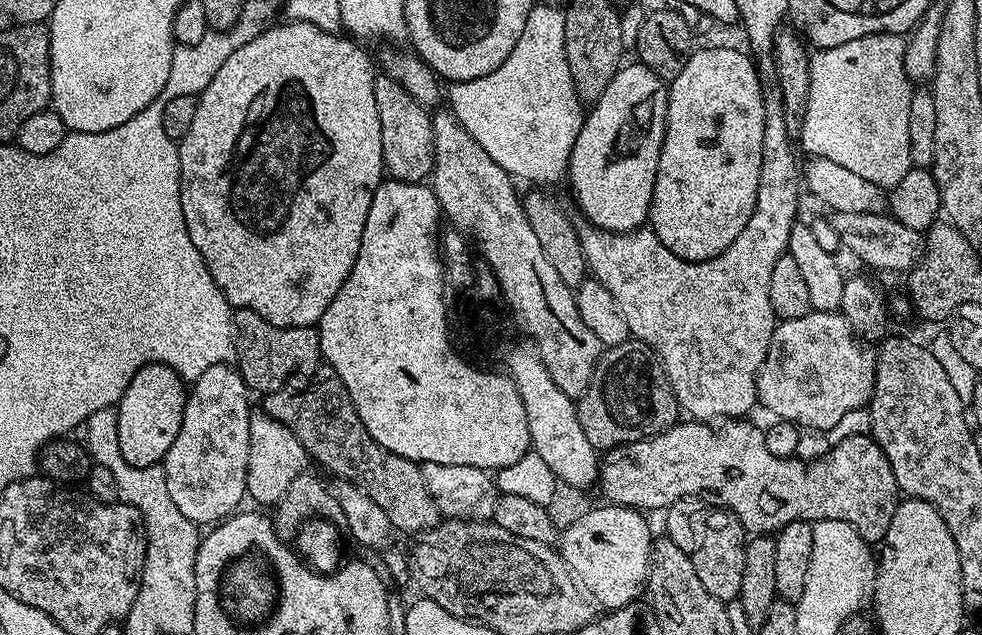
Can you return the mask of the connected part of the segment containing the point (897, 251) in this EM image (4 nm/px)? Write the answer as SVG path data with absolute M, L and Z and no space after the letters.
M832 212L832 228L836 236L861 260L872 268L881 268L884 272L901 272L907 274L921 260L926 247L925 237L910 226L902 226L890 214L842 214Z

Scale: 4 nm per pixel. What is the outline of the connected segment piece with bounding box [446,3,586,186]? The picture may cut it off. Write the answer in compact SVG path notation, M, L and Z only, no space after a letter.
M537 3L526 18L522 38L518 38L514 50L510 50L502 66L482 78L455 81L449 87L452 89L446 92L447 107L468 131L470 138L474 138L474 142L478 142L478 146L482 146L482 150L486 150L486 154L490 154L490 158L494 158L494 162L498 162L509 176L517 181L529 180L532 186L544 186L540 184L565 179L572 147L580 127L584 125L586 112L570 78L570 66L566 66L565 34L564 12L552 4Z

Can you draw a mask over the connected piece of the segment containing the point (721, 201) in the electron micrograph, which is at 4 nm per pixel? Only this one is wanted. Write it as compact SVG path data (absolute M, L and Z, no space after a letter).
M700 48L668 84L668 113L654 182L650 228L678 258L709 260L722 254L742 234L758 198L758 174L762 170L764 90L753 57L736 48Z

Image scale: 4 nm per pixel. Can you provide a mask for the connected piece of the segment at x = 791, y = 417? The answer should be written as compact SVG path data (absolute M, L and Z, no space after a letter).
M839 310L811 311L802 318L790 318L777 323L770 338L766 358L756 374L756 398L759 407L773 412L773 417L788 420L804 430L813 428L819 434L825 434L847 413L864 408L872 399L875 385L875 351L861 343L856 333L853 332L850 322L846 322L844 313Z

